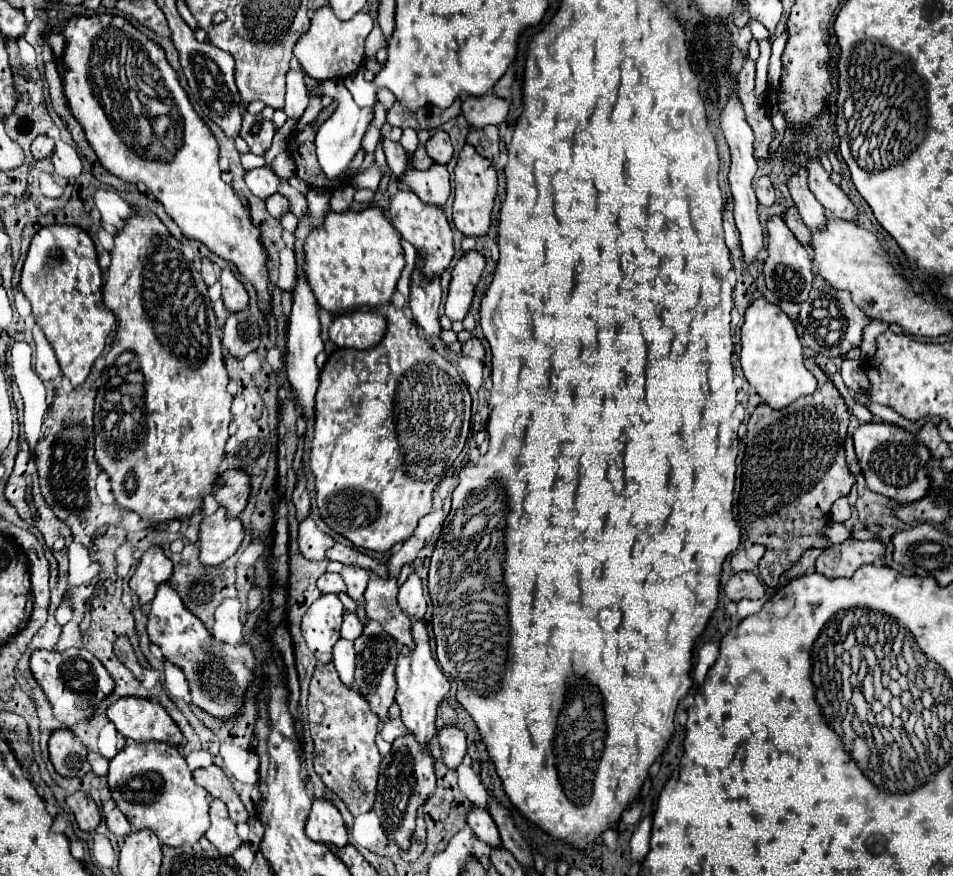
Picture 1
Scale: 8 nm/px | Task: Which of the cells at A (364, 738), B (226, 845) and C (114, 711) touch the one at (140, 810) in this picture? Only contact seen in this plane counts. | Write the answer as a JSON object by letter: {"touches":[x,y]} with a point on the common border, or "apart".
{"A":"apart","B":{"touches":[209,817]},"C":{"touches":[156,742]}}

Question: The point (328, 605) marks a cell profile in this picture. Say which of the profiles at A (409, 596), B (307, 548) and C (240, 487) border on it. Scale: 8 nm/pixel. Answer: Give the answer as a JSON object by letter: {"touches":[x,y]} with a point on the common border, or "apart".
{"A":"apart","B":"apart","C":"apart"}

